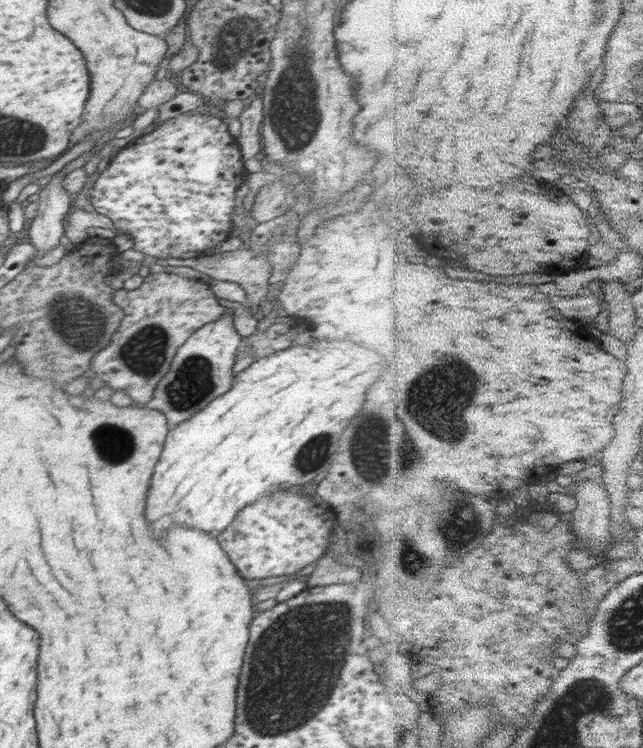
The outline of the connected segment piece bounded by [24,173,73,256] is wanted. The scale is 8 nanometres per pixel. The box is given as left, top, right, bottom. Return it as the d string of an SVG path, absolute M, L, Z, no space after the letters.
M67 174L58 175L54 177L44 187L44 190L39 193L39 200L36 202L38 204L37 215L32 219L30 228L24 233L30 238L30 244L36 248L36 255L40 256L49 250L52 250L60 242L60 238L65 235L65 220L67 218L68 212L73 208L73 204L70 203L70 194L64 190L63 178Z

